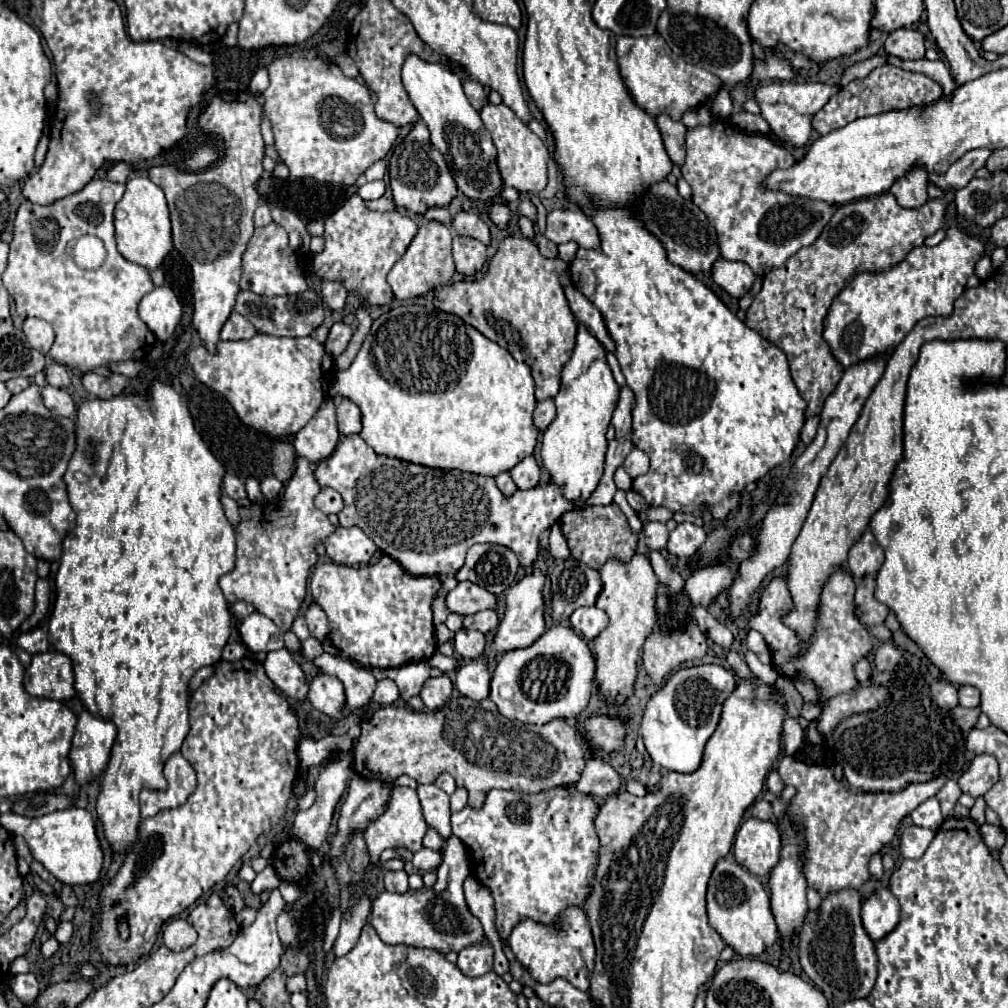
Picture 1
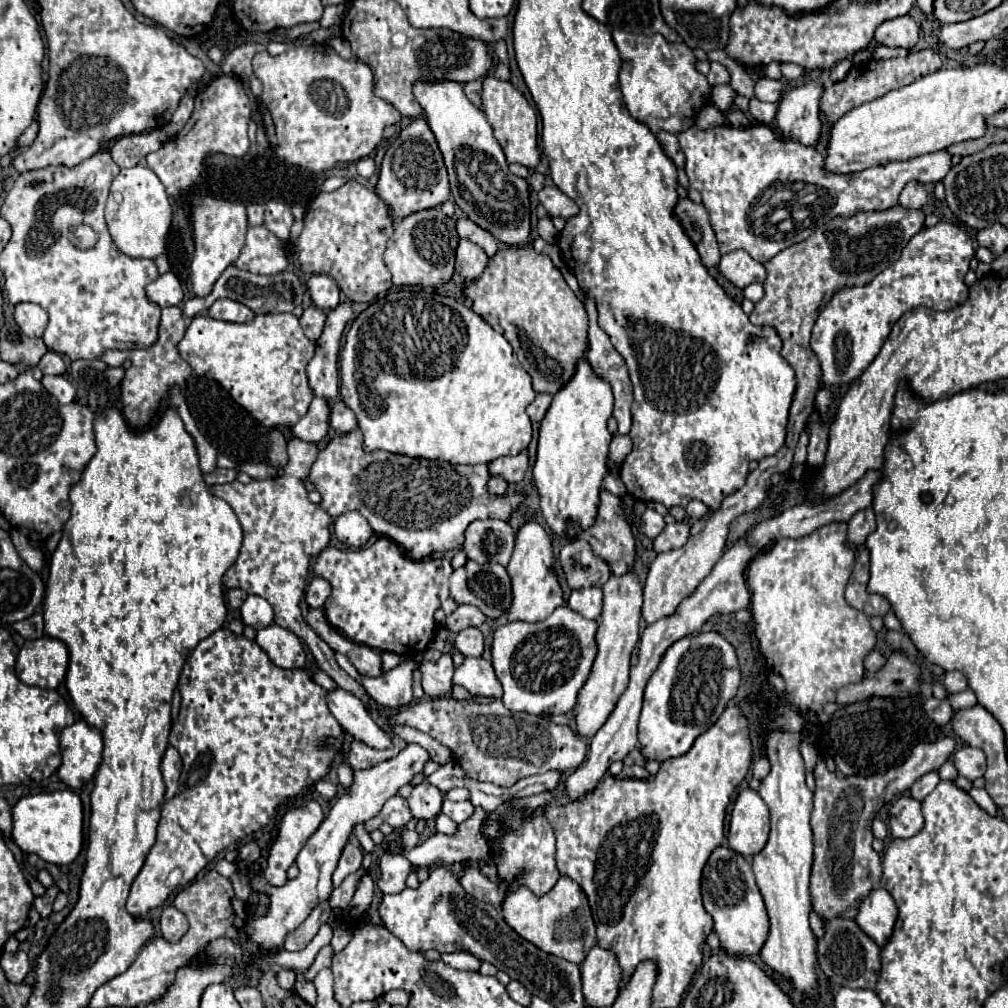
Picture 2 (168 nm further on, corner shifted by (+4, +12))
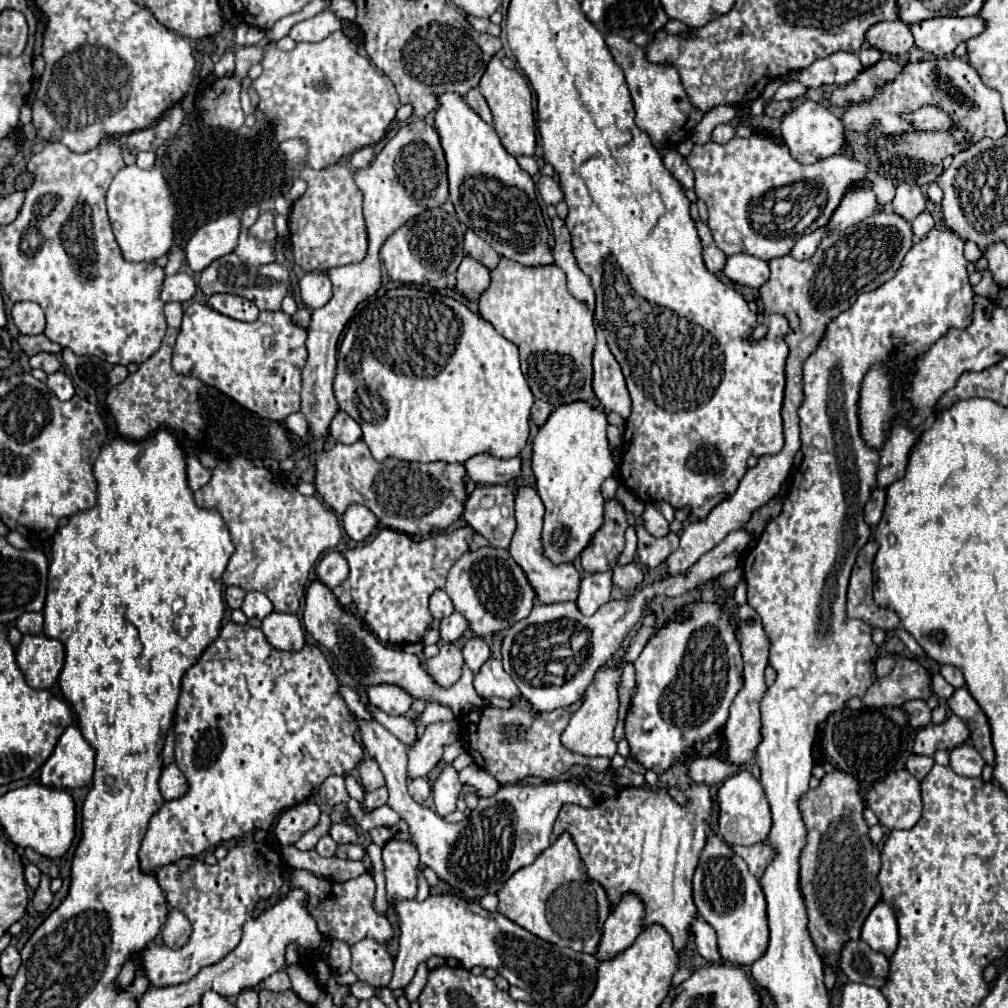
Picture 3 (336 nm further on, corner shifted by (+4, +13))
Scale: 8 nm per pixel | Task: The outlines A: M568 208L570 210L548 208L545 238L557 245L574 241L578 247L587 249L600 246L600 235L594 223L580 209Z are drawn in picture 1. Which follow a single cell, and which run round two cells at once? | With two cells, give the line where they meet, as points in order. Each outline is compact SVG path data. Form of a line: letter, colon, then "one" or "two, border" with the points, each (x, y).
A: one

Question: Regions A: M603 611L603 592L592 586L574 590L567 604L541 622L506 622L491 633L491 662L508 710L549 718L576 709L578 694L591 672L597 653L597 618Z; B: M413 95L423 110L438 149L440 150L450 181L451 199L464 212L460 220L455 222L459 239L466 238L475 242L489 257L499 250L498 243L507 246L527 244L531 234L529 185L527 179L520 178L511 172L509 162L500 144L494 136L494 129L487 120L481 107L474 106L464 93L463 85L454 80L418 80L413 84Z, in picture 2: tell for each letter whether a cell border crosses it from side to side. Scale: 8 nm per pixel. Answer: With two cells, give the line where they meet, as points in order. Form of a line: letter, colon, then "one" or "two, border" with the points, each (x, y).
A: two, border (565, 604), (583, 617), (596, 620)
B: two, border (465, 215), (486, 229), (499, 241)

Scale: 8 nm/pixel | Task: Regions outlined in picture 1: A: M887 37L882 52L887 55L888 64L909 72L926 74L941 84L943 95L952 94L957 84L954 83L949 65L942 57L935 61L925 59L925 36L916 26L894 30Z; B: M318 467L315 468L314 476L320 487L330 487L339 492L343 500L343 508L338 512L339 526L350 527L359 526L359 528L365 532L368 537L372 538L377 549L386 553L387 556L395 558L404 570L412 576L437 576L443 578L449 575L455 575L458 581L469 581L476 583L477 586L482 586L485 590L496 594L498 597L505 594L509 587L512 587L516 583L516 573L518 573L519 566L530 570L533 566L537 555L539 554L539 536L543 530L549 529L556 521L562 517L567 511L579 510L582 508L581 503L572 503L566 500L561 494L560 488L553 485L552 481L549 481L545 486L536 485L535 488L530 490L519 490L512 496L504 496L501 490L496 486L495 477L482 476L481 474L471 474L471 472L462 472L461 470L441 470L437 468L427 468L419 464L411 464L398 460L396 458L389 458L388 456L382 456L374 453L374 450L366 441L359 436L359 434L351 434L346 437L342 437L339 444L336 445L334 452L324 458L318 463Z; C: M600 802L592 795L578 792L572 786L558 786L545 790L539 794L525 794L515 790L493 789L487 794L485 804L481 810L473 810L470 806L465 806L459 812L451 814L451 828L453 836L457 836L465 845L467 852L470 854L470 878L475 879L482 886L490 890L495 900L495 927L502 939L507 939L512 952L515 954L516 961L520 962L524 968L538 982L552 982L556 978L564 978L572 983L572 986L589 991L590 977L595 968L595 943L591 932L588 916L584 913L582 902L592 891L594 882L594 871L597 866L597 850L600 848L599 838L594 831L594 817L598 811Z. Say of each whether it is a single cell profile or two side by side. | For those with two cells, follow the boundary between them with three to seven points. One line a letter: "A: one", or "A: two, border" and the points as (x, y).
A: two, border (887, 55), (896, 55), (903, 59), (912, 60), (924, 59)
B: two, border (521, 565), (514, 552), (505, 545), (475, 543), (466, 552), (462, 565), (454, 574)
C: two, border (580, 907), (568, 905), (559, 913), (555, 924), (524, 917), (507, 939)

